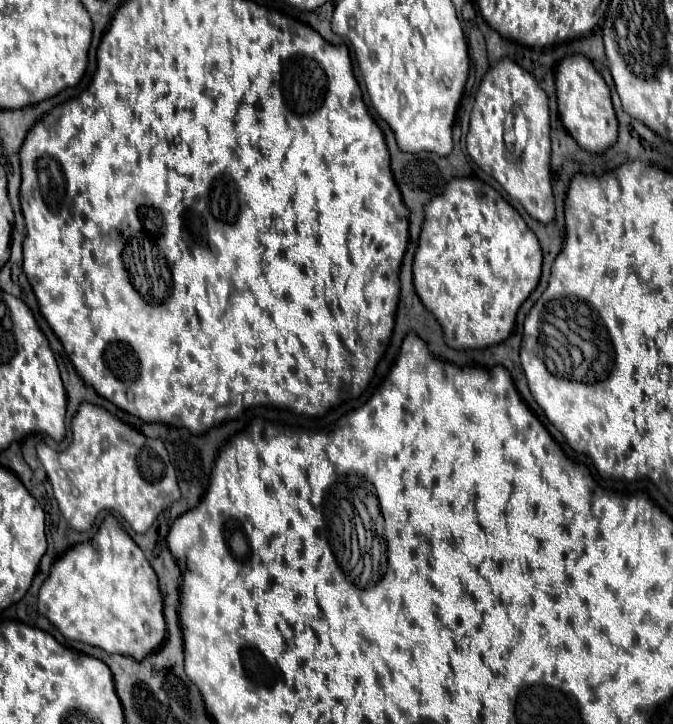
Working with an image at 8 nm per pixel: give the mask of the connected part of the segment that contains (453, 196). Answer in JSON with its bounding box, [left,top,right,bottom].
[414,177,542,349]

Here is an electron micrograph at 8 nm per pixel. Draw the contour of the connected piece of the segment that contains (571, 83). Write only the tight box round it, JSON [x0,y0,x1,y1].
[556,55,618,153]

